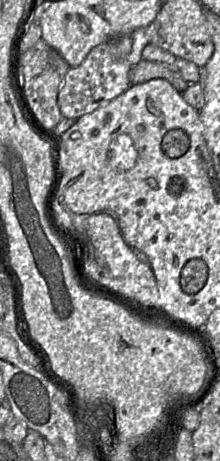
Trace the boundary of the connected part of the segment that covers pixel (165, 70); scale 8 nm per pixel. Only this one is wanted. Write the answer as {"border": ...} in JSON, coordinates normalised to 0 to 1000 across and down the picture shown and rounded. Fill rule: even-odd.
{"border":[[[641,130],[627,139],[591,148],[582,171],[591,184],[655,180],[691,171],[750,171],[814,202],[845,195],[859,184],[814,158],[755,141],[659,130]]]}

